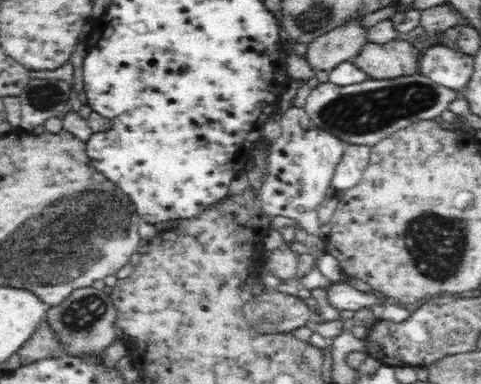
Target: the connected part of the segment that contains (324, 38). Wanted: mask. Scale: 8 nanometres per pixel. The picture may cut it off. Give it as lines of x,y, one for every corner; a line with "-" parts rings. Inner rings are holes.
358,19
332,29
311,40
302,58
313,70
332,70
344,61
352,60
367,43
366,29
358,27

